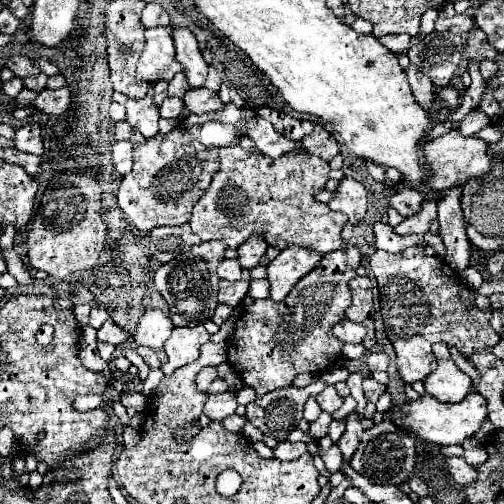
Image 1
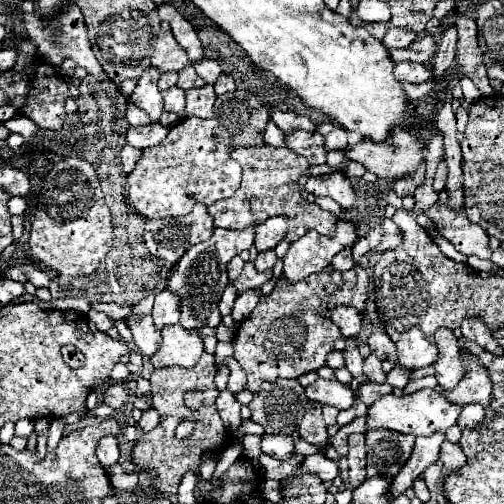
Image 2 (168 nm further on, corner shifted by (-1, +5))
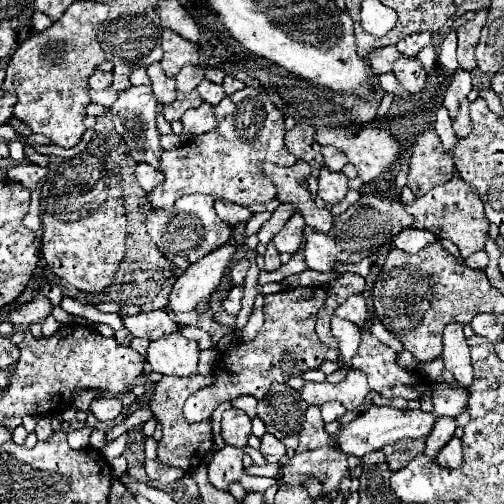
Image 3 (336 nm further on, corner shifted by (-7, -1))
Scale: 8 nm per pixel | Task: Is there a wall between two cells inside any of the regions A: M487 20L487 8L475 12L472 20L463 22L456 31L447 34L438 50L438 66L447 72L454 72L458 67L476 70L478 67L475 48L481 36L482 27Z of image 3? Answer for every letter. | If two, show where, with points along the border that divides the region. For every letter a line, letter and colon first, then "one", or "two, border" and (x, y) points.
A: two, border (455, 31), (456, 60), (459, 66)

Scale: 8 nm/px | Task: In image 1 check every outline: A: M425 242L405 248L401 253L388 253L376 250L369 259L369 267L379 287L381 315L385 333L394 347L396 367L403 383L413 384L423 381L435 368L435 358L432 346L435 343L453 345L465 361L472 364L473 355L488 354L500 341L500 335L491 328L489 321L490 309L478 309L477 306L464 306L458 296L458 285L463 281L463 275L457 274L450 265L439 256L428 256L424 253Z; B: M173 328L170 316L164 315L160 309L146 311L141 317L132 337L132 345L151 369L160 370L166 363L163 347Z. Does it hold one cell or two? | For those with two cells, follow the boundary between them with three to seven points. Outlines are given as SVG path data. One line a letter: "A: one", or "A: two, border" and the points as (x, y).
A: one
B: two, border (135, 347), (138, 345), (162, 350)

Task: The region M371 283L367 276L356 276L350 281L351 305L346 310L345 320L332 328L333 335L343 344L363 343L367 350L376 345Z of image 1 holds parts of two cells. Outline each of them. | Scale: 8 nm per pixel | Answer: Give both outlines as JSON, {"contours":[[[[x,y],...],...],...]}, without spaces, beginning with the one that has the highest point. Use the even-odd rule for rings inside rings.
{"contours":[[[[356,276],[350,281],[352,294],[351,305],[346,310],[346,319],[360,323],[367,329],[363,339],[365,349],[373,349],[377,339],[375,327],[373,326],[373,297],[371,292],[372,281],[367,276]]],[[[346,318],[337,323],[337,325],[334,325],[332,331],[333,335],[343,344],[362,343],[365,334],[367,334],[367,329],[363,325],[347,320]]]]}

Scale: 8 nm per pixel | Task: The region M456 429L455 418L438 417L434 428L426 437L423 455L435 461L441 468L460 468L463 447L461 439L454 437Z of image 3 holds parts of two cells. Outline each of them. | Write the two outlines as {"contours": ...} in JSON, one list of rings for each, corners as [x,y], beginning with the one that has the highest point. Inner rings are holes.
{"contours":[[[[438,417],[434,428],[426,437],[425,450],[423,455],[428,459],[435,461],[441,448],[448,444],[448,441],[454,437],[457,429],[456,419],[452,417]]],[[[452,437],[448,444],[441,448],[441,452],[435,458],[435,462],[440,465],[441,468],[456,469],[460,468],[463,461],[463,447],[461,439]]]]}

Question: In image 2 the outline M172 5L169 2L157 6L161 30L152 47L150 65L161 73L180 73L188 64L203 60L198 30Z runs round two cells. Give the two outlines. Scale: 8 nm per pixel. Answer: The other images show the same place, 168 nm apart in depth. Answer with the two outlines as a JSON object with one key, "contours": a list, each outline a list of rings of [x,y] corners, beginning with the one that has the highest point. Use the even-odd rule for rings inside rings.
{"contours":[[[[169,2],[157,6],[158,16],[161,21],[168,22],[174,39],[182,46],[190,63],[198,63],[203,60],[203,47],[198,30],[190,23],[188,16],[184,18],[172,5],[173,3]]],[[[161,21],[158,39],[155,39],[155,46],[152,47],[150,65],[157,68],[159,72],[180,73],[190,60],[174,35],[168,22]]]]}

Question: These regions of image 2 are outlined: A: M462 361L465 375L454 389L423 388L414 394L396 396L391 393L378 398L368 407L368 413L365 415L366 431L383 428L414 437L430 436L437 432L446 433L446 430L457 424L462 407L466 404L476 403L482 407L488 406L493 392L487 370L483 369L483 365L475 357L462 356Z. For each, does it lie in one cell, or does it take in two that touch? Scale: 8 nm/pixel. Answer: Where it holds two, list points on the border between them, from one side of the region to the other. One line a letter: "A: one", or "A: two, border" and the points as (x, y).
A: two, border (440, 390), (441, 395), (447, 401), (461, 407)

